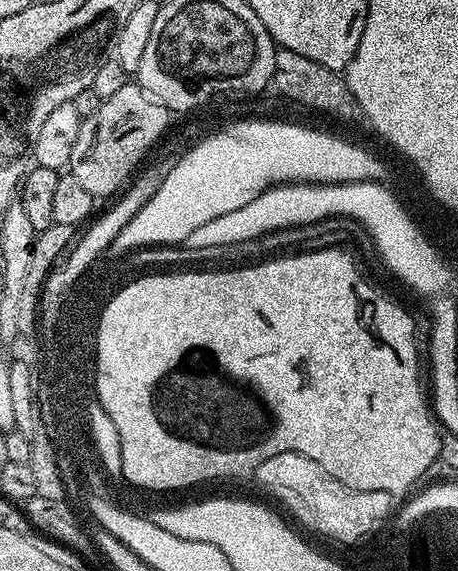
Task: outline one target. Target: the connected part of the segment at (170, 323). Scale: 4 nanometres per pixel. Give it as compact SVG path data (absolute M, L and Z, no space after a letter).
M327 248L324 252L314 252L313 254L301 257L289 256L284 261L278 261L275 265L263 265L263 269L247 269L247 273L223 273L220 277L155 277L155 281L139 281L139 285L131 285L115 305L102 306L99 315L98 333L95 334L95 350L97 351L97 361L95 362L95 378L98 380L98 394L105 402L106 410L111 410L119 425L119 434L125 438L125 464L126 473L147 484L150 488L165 491L169 487L178 487L184 479L195 477L211 477L216 471L242 471L244 468L251 468L251 464L259 462L263 457L273 459L273 455L285 455L286 453L296 453L305 455L305 459L313 459L333 479L345 483L345 487L356 489L357 491L385 491L392 495L407 493L409 482L414 476L430 465L432 458L436 456L437 446L435 440L441 432L432 410L429 408L428 398L425 396L425 385L419 382L419 353L415 350L415 325L411 322L411 317L399 305L394 305L387 297L382 297L378 293L376 286L372 284L361 272L360 266L355 266L356 258L349 253L333 251Z

